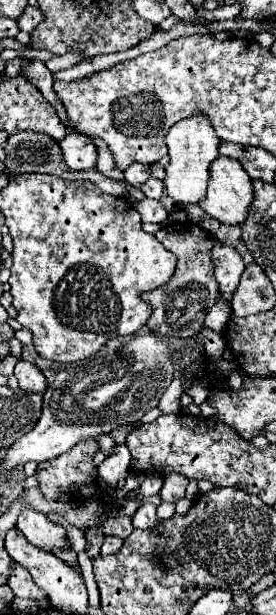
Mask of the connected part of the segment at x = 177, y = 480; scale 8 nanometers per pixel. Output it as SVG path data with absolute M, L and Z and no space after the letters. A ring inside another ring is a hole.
M168 474L164 478L164 488L160 490L160 498L166 502L176 502L184 496L186 486L190 484L190 478L184 478L184 474Z

